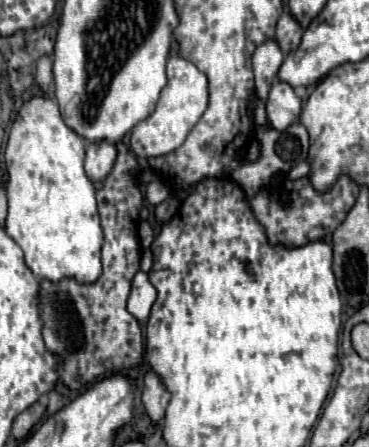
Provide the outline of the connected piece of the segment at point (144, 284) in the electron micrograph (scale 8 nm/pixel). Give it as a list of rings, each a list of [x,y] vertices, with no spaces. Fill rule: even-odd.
[[[138,271],[134,281],[132,281],[132,291],[130,291],[130,297],[128,297],[128,311],[140,321],[140,323],[146,323],[146,319],[150,317],[150,311],[152,311],[152,305],[156,301],[156,289],[154,285],[150,283],[148,275],[144,271]]]

